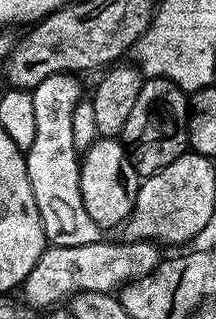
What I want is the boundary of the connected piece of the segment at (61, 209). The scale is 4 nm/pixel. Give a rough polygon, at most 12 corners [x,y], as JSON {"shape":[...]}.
{"shape":[[73,74],[32,91],[26,167],[46,241],[92,244],[82,207]]}

